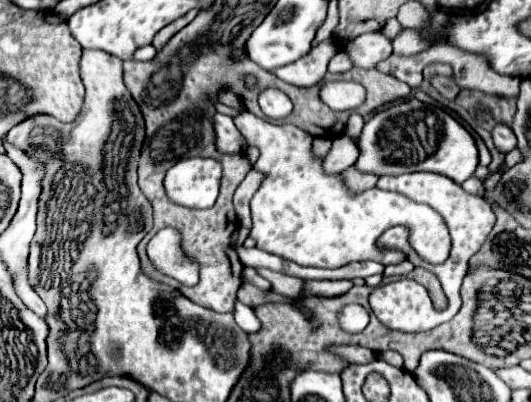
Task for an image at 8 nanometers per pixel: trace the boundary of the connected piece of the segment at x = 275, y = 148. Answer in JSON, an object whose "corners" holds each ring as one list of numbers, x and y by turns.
{"corners":[[247,111,237,115,233,123,247,143,261,151,253,167,265,177,251,199,251,237,257,241,259,249,307,267,339,269,353,261,369,259,391,265,405,261,405,253,399,249,379,249,377,239,389,227,407,225,413,237,413,249,419,257,431,263,443,263,447,259,451,245,447,227,429,205,415,203,403,193,377,187,351,193,341,175,327,175,323,171,323,159,315,157,311,149,313,135,295,125,273,125]]}

